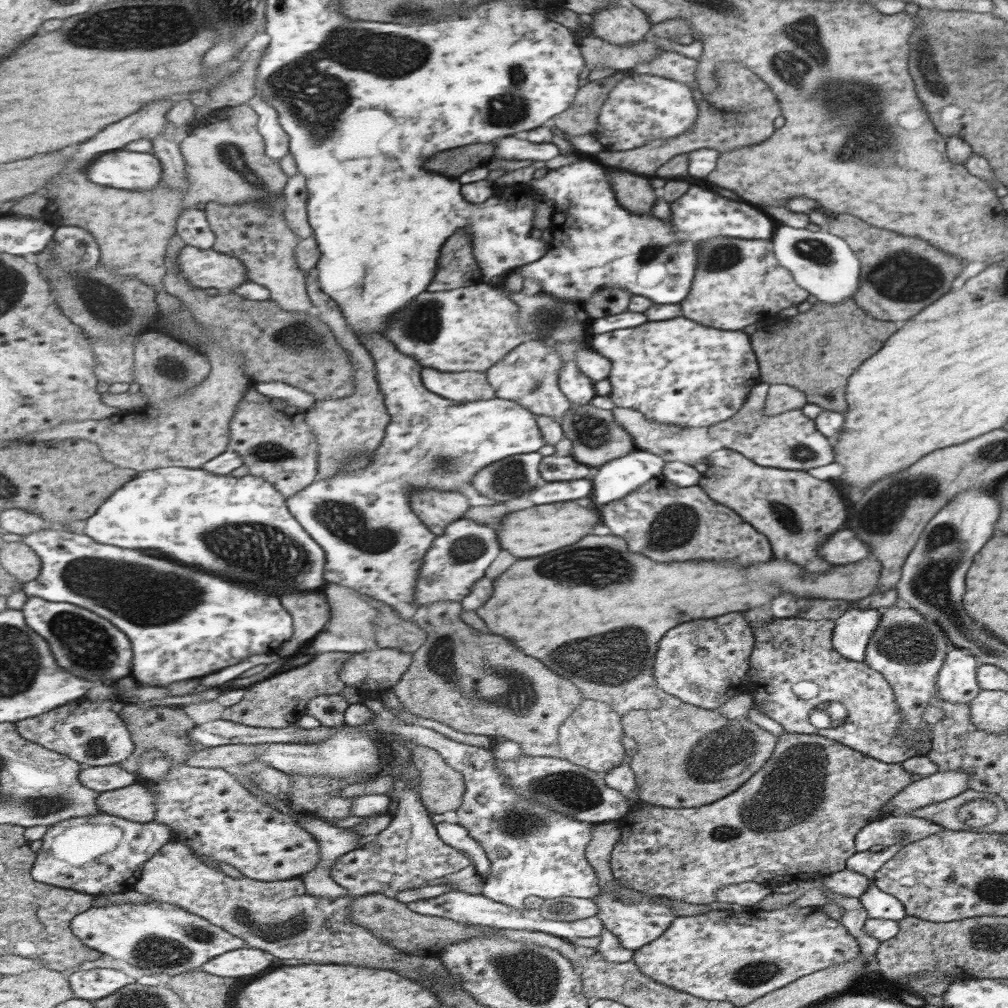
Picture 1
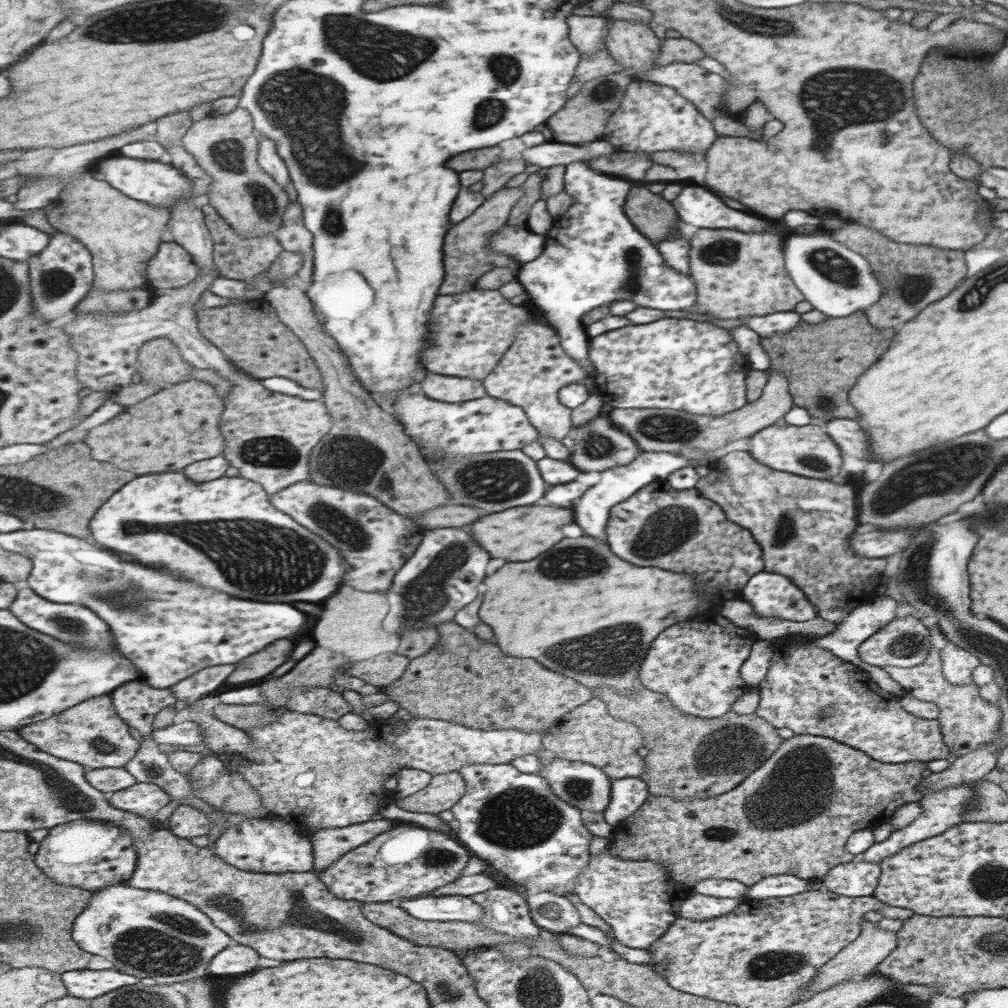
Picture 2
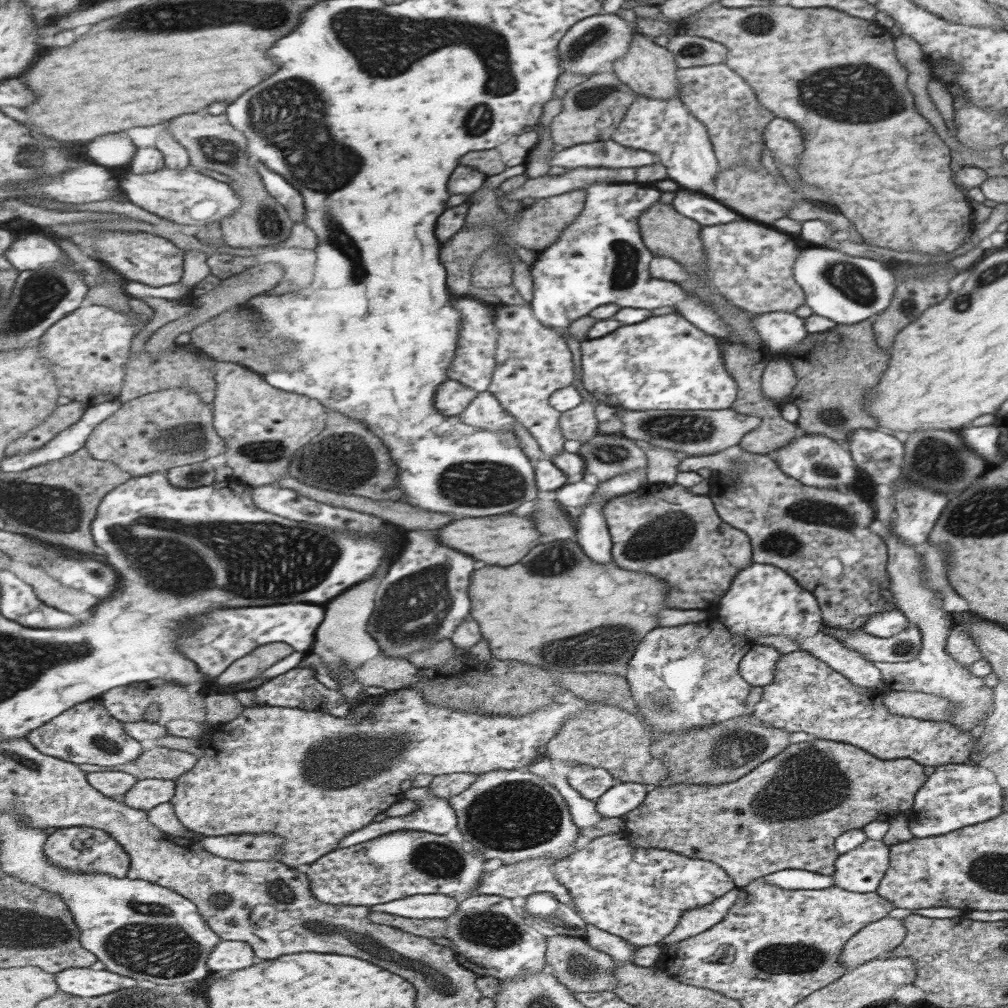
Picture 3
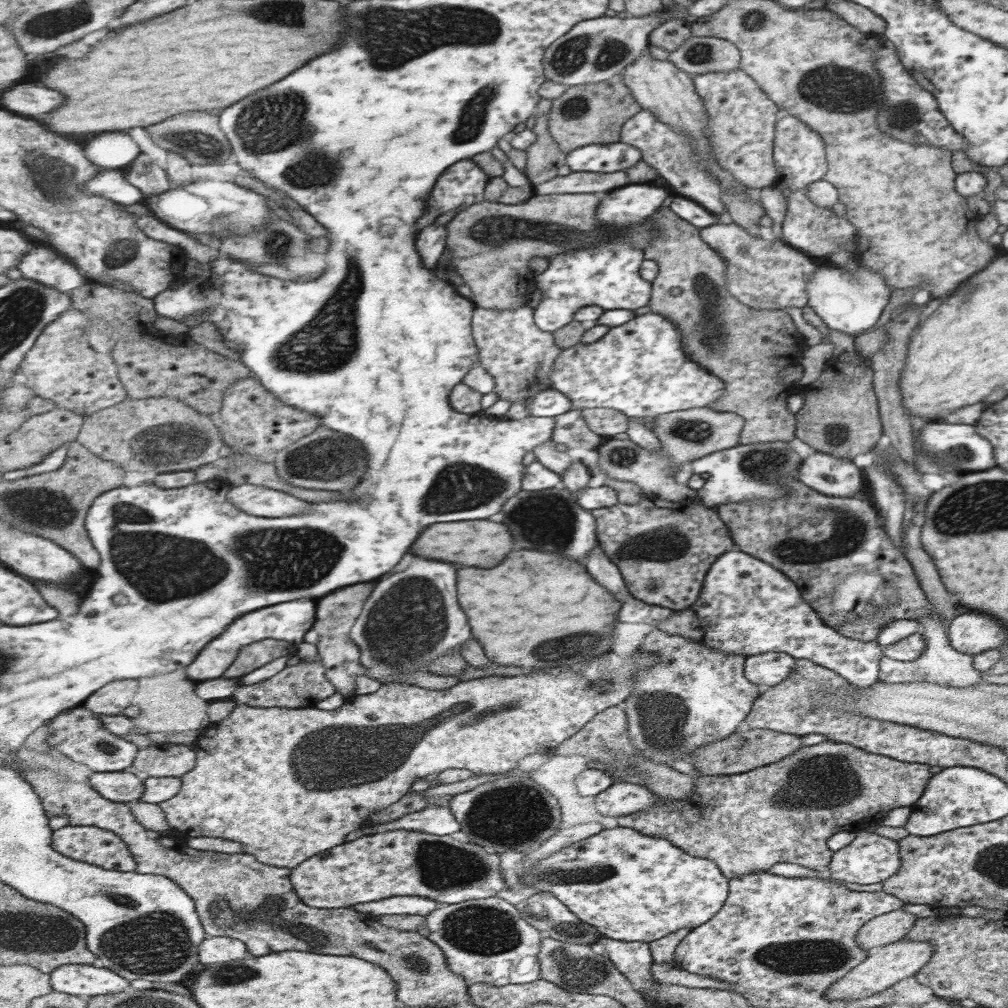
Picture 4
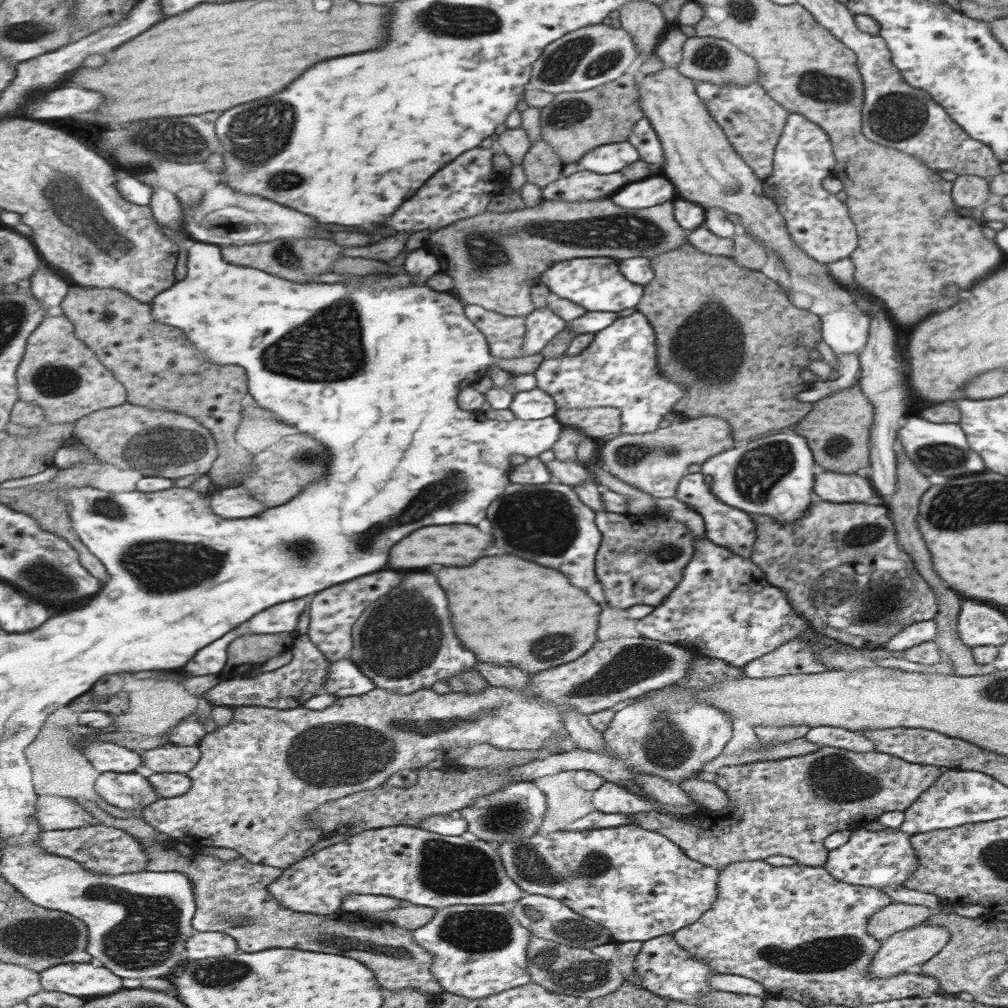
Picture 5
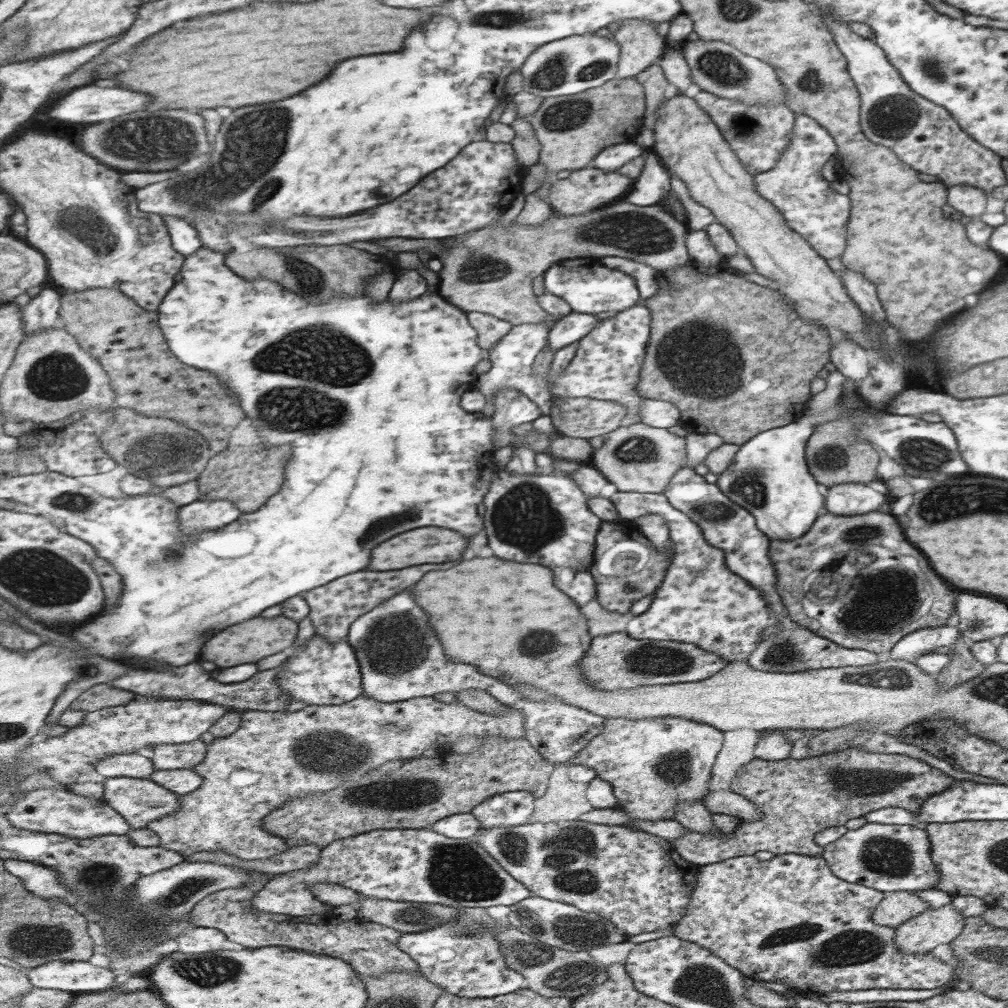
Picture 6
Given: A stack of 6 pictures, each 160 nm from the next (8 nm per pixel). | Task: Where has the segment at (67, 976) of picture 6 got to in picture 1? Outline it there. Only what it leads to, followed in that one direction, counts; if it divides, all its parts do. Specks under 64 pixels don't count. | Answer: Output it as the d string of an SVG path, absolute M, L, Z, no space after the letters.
M113 968L75 970L69 976L75 996L90 1001L110 997L125 986L135 983L135 978Z

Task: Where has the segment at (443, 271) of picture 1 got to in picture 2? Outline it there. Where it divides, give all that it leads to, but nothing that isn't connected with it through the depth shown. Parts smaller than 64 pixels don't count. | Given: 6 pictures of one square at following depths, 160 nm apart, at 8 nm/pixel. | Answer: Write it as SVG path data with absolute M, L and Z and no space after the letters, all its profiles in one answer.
M507 186L493 194L486 202L481 205L469 218L463 220L455 226L451 226L446 234L444 242L444 263L446 264L446 280L443 281L440 290L443 295L459 294L472 291L477 288L478 280L487 272L495 268L507 267L513 270L513 274L518 276L523 268L523 264L515 261L506 254L494 252L488 242L490 238L500 231L506 224L505 216L511 214L513 206L525 196L525 188L508 188Z

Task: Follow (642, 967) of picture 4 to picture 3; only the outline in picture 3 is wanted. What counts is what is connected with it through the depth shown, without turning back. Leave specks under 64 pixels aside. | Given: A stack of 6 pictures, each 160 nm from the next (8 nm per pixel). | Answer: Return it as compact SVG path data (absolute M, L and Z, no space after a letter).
M586 924L583 938L595 950L611 955L611 958L619 960L622 964L632 963L632 954L638 949L637 946L627 944L625 939L609 934L592 924Z

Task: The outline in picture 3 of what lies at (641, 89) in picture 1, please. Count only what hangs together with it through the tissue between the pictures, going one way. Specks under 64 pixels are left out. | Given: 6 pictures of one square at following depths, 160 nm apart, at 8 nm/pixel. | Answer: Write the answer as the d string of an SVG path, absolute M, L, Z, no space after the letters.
M637 95L610 140L623 147L655 152L657 160L669 168L669 178L673 178L681 188L697 194L701 192L703 184L713 182L719 170L709 132L677 97L664 101Z

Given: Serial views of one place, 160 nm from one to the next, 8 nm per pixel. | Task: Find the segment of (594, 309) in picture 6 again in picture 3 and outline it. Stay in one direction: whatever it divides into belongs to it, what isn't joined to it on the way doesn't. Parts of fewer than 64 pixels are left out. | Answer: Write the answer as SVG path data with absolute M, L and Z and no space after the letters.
M589 184L585 190L585 198L587 206L583 206L579 211L574 224L569 226L549 249L537 252L536 261L532 265L534 297L531 307L544 325L558 329L569 328L575 320L604 304L645 310L670 306L705 334L725 339L732 332L730 326L720 319L711 306L701 302L701 299L688 293L677 283L650 275L649 265L655 256L642 242L637 217L659 199L657 190L639 188L635 184Z

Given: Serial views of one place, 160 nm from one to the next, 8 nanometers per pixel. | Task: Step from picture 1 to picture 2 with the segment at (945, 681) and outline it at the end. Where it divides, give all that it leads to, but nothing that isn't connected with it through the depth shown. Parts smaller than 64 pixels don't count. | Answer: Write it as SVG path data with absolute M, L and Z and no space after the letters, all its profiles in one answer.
M951 642L940 651L940 660L942 676L953 687L970 685L971 672L980 663L975 656Z

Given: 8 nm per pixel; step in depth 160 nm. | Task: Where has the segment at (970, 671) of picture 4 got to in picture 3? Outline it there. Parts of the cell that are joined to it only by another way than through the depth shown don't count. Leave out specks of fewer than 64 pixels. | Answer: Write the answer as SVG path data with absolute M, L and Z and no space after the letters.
M876 493L872 498L876 519L883 523L881 536L887 554L890 554L887 570L891 579L890 590L893 591L894 598L897 598L896 610L902 612L909 625L917 628L922 643L917 656L909 662L873 662L873 665L879 670L886 690L917 691L947 699L951 705L947 722L958 730L976 733L992 710L992 690L985 686L983 678L971 675L968 668L945 653L947 636L953 624L951 614L942 608L941 597L924 584L920 576L920 555L915 548L910 544L901 544L890 532L890 522L895 516L890 499Z

